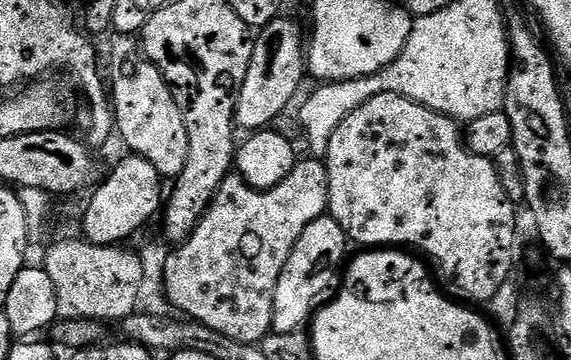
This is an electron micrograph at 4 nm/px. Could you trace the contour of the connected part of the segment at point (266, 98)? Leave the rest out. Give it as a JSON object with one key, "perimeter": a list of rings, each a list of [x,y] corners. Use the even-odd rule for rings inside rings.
{"perimeter":[[[280,16],[258,31],[253,48],[253,60],[249,60],[249,72],[245,72],[245,84],[235,105],[235,124],[240,131],[258,132],[268,129],[275,117],[288,113],[291,101],[298,99],[299,85],[305,78],[305,34],[291,18]]]}

